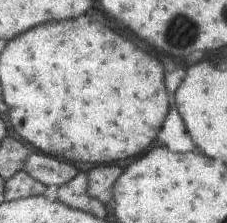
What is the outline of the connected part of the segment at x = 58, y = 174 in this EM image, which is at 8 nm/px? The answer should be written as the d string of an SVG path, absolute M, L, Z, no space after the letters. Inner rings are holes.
M31 153L25 162L24 170L31 179L45 187L61 187L80 172L73 163L43 153Z

